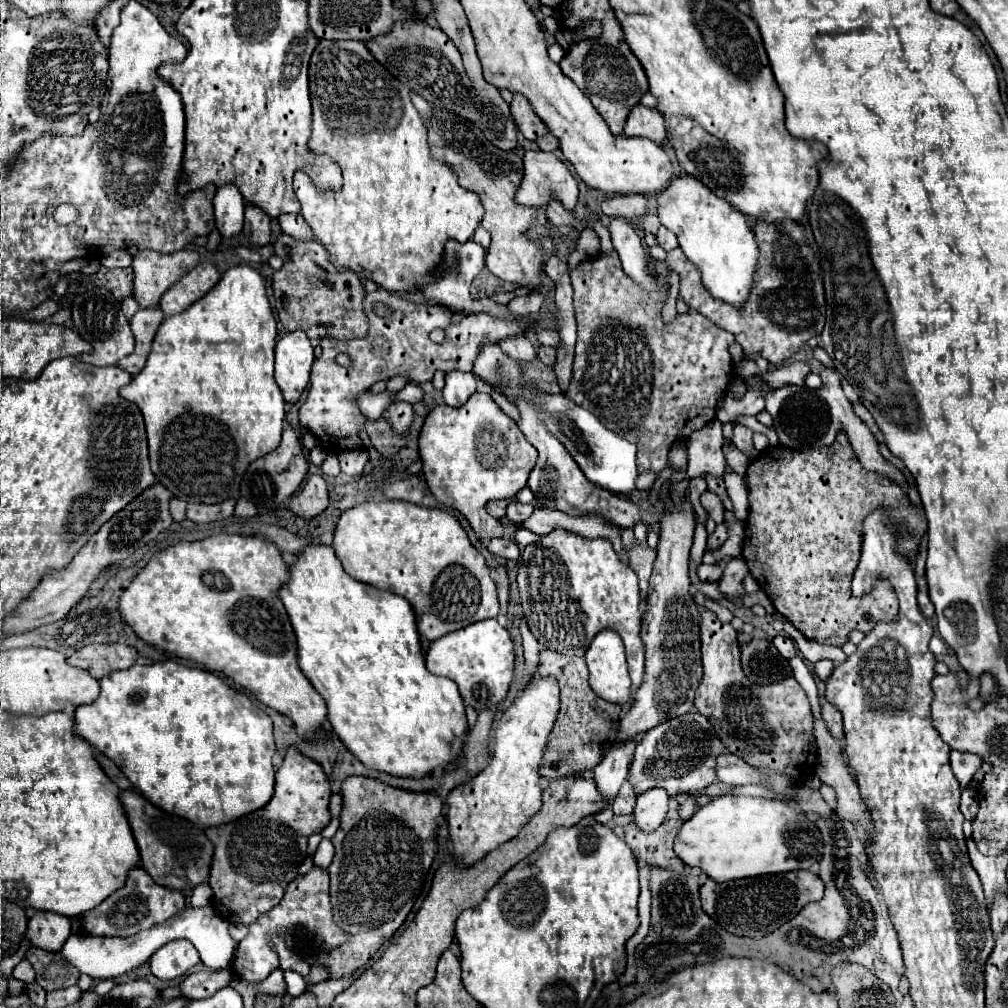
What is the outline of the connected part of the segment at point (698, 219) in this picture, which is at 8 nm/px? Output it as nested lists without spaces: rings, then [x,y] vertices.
[[[680,175],[680,177],[672,179],[668,189],[658,193],[658,217],[660,217],[660,223],[678,237],[680,249],[684,251],[688,261],[692,261],[698,267],[698,271],[702,275],[702,283],[708,289],[708,293],[714,299],[726,301],[734,307],[742,307],[748,301],[748,295],[752,291],[752,279],[754,279],[754,273],[758,267],[758,243],[756,243],[753,230],[746,225],[746,217],[742,213],[734,211],[728,201],[724,201],[724,199],[716,197],[712,191],[708,191],[708,187],[704,187],[692,175]]]

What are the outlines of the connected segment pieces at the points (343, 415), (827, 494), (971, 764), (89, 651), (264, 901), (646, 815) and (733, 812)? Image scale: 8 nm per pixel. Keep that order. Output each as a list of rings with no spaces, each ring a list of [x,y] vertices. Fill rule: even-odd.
[[[378,289],[374,293],[366,293],[364,297],[364,313],[368,317],[368,335],[364,339],[350,339],[348,343],[344,341],[332,341],[324,339],[322,341],[322,355],[314,361],[312,365],[312,375],[310,375],[310,387],[306,393],[306,401],[300,407],[300,425],[312,435],[316,435],[318,445],[326,453],[340,453],[340,451],[352,451],[352,449],[362,449],[362,439],[360,431],[366,431],[374,449],[380,451],[384,457],[396,455],[402,447],[406,447],[406,433],[396,433],[392,423],[384,417],[372,421],[362,415],[358,409],[356,397],[360,393],[366,393],[376,381],[390,379],[394,375],[406,375],[410,381],[422,383],[430,381],[434,371],[472,371],[472,365],[476,361],[476,355],[480,353],[480,347],[484,343],[500,343],[506,337],[516,337],[516,335],[526,335],[528,329],[536,323],[544,323],[548,315],[548,307],[542,307],[538,313],[530,313],[524,317],[514,317],[514,319],[500,319],[488,313],[472,313],[464,317],[460,323],[452,323],[450,317],[452,313],[440,305],[424,305],[424,303],[412,303],[402,299],[396,293]],[[374,303],[384,303],[392,309],[390,317],[378,317],[374,313]],[[434,329],[444,329],[446,339],[442,343],[432,343],[430,341],[430,331]],[[338,353],[348,353],[352,359],[352,367],[340,367],[336,365],[334,357]]]
[[[840,433],[830,447],[794,451],[778,445],[772,449],[764,449],[750,463],[746,471],[746,483],[750,515],[746,519],[742,557],[750,569],[750,575],[760,583],[762,591],[770,597],[778,613],[784,615],[804,637],[824,645],[842,647],[846,643],[848,631],[860,629],[868,633],[878,621],[890,621],[896,617],[898,597],[888,581],[877,581],[871,593],[862,598],[854,597],[850,591],[852,573],[860,559],[862,521],[864,515],[874,511],[878,505],[888,507],[892,521],[896,525],[906,525],[906,531],[914,535],[914,539],[898,539],[896,545],[900,549],[900,555],[910,559],[912,555],[916,555],[920,537],[926,531],[926,517],[924,513],[916,513],[910,507],[908,495],[900,493],[900,487],[896,483],[880,473],[866,471],[858,463],[844,433]]]
[[[952,751],[950,753],[950,763],[952,763],[952,771],[954,771],[956,779],[964,787],[968,781],[972,781],[976,769],[982,765],[982,759],[978,755],[972,755],[972,753]]]
[[[110,643],[110,645],[86,645],[78,649],[68,663],[80,669],[86,669],[94,679],[102,679],[104,675],[128,669],[136,663],[136,649],[122,643]]]
[[[288,747],[282,765],[276,771],[276,791],[274,791],[270,803],[232,823],[206,829],[206,835],[208,835],[208,839],[212,839],[212,845],[214,845],[214,857],[212,857],[208,883],[214,891],[216,913],[224,921],[248,925],[260,913],[266,913],[276,903],[280,903],[288,883],[298,875],[298,869],[300,869],[302,861],[306,859],[308,837],[322,831],[332,819],[330,809],[328,809],[330,795],[332,795],[330,781],[328,781],[324,769],[320,767],[320,763],[302,755],[296,747]]]
[[[654,787],[652,791],[644,791],[642,795],[638,795],[638,801],[634,807],[636,825],[644,831],[658,829],[668,813],[668,801],[670,801],[670,795],[662,787]]]
[[[722,795],[684,821],[674,839],[674,851],[684,863],[700,867],[708,877],[724,883],[742,877],[810,869],[812,863],[820,861],[822,835],[804,813],[796,813],[786,801]]]

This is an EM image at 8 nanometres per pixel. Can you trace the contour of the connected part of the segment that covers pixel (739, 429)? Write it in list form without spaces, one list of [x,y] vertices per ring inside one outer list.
[[[740,423],[734,425],[734,437],[732,437],[732,443],[742,451],[746,453],[750,459],[756,457],[756,449],[752,445],[752,431]]]

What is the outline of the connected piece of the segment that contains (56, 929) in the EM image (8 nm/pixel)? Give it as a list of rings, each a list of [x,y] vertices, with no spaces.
[[[36,911],[28,921],[26,937],[34,947],[44,951],[58,951],[72,933],[72,919],[52,911]]]

